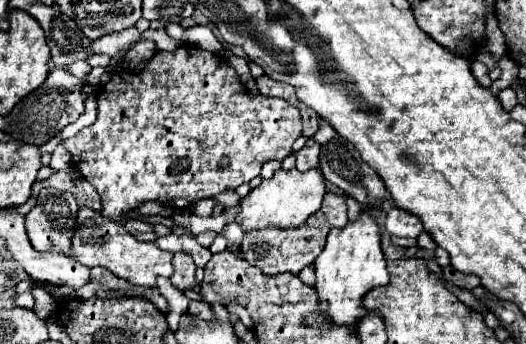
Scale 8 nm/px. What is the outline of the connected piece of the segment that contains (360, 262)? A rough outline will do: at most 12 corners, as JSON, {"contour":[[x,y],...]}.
{"contour":[[371,211],[331,227],[313,265],[319,313],[353,327],[389,283]]}

